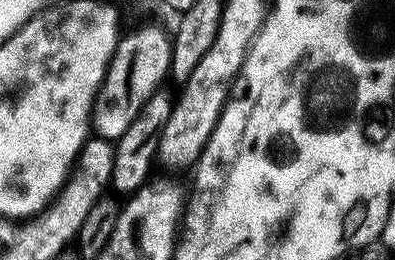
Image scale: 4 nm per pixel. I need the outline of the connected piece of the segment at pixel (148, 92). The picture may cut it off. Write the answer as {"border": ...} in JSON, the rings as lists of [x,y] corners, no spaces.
{"border":[[[142,27],[131,35],[123,34],[118,41],[118,47],[114,50],[114,56],[110,62],[110,68],[106,71],[106,79],[102,88],[98,91],[98,97],[94,101],[92,112],[92,127],[103,139],[116,141],[132,125],[132,121],[142,112],[142,107],[154,96],[155,91],[163,86],[162,78],[165,80],[170,73],[170,49],[172,39],[158,27]]]}

